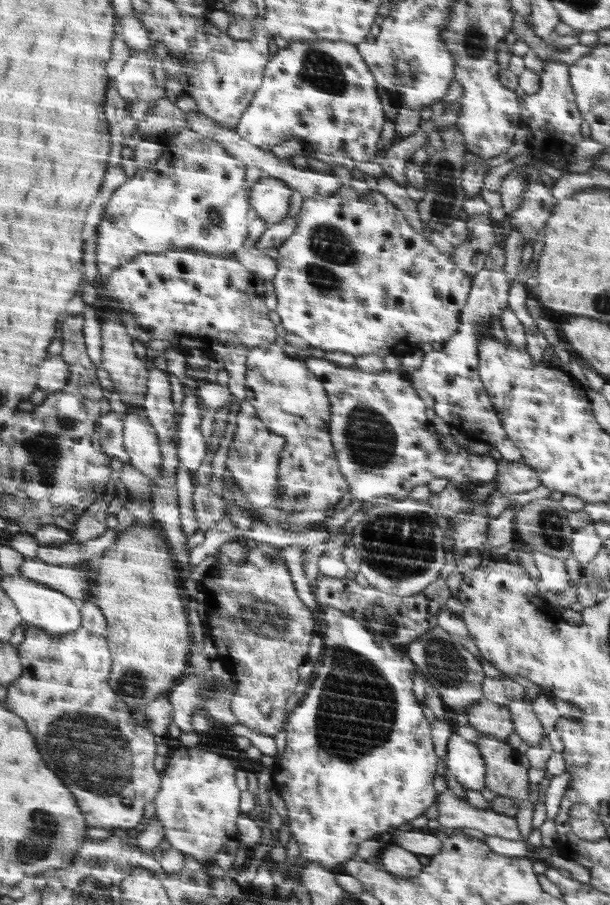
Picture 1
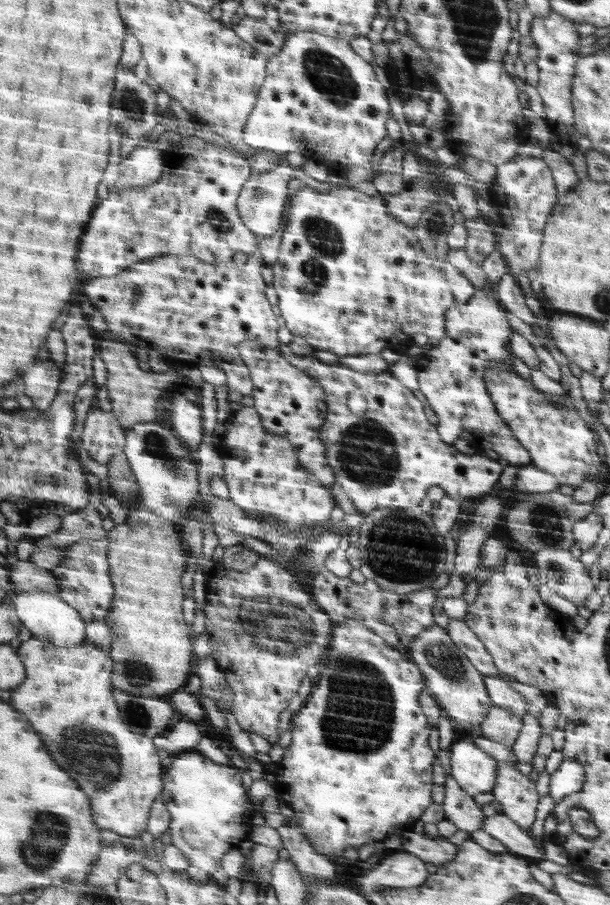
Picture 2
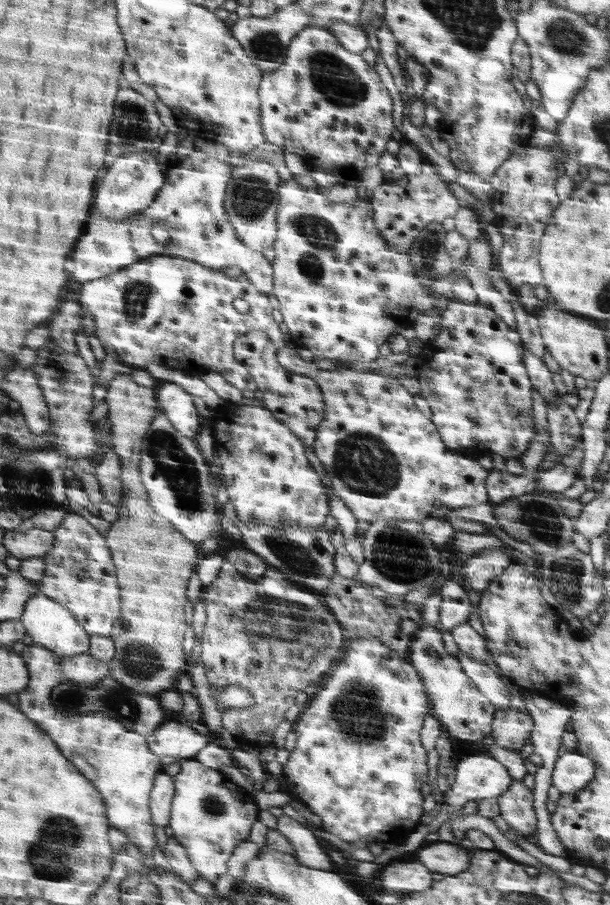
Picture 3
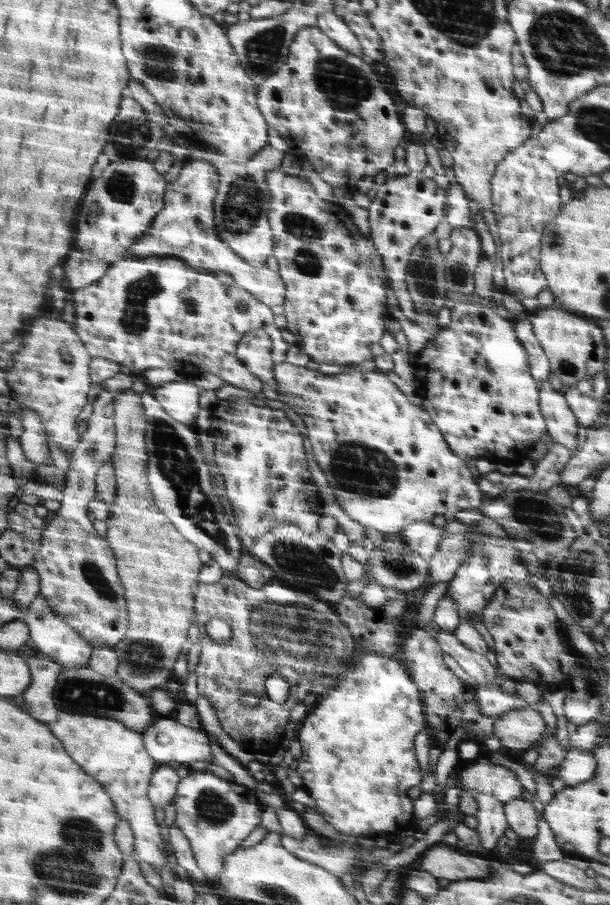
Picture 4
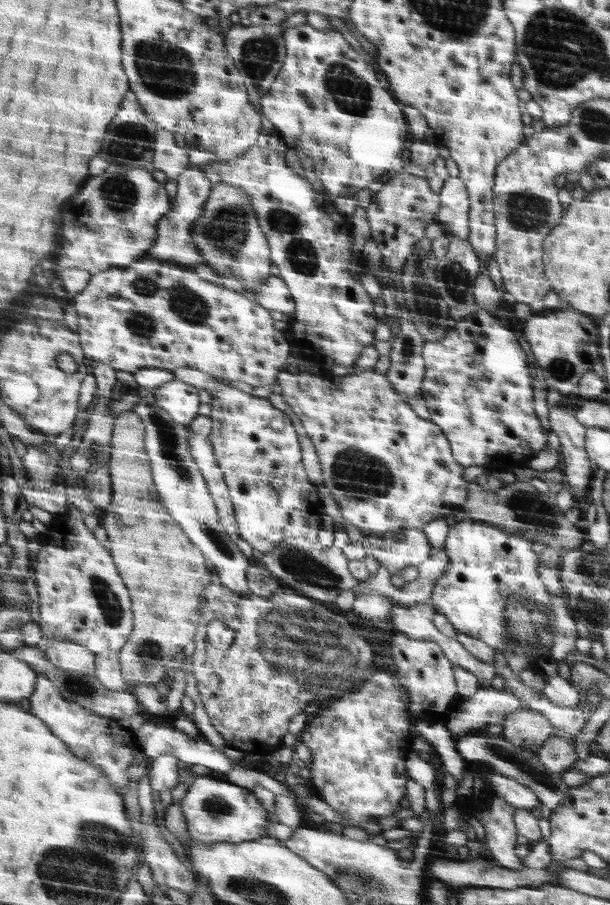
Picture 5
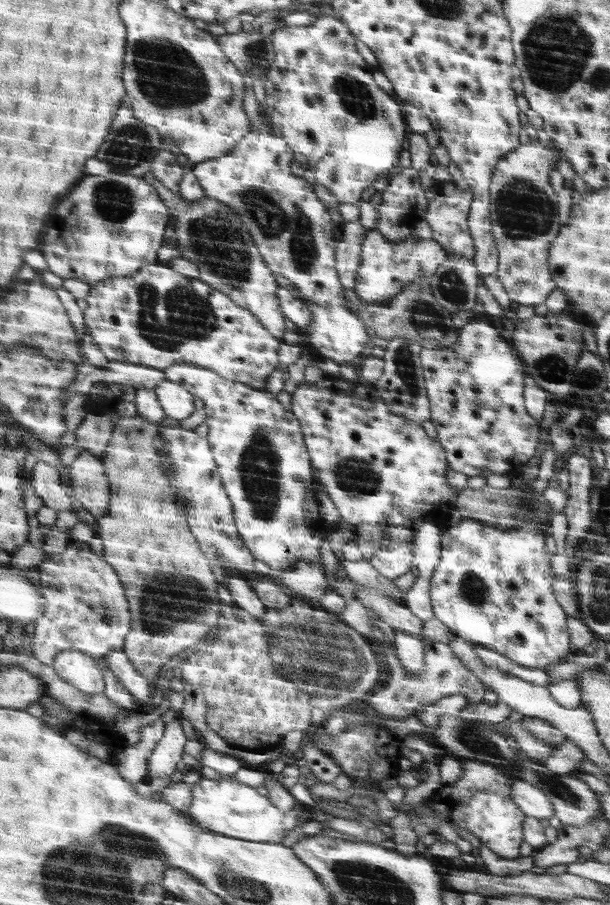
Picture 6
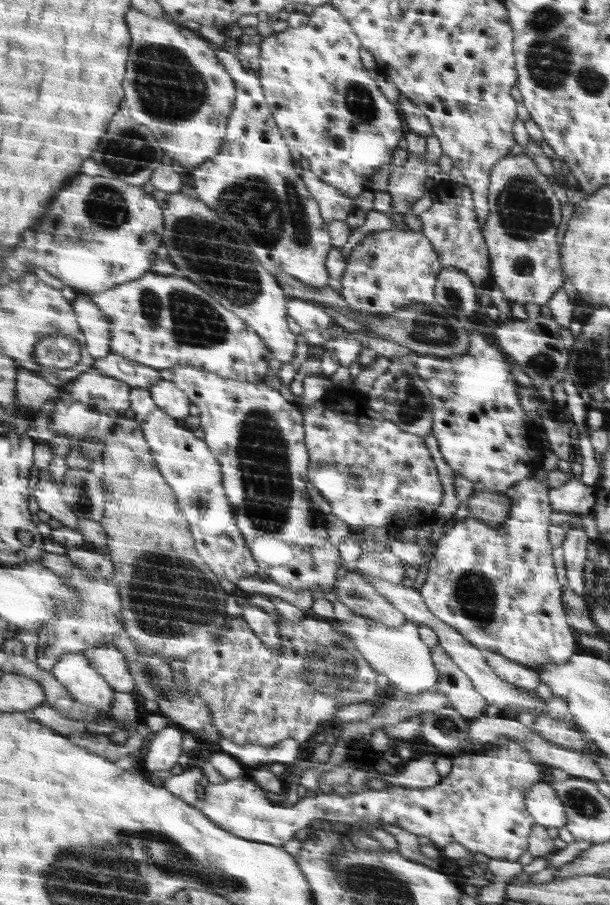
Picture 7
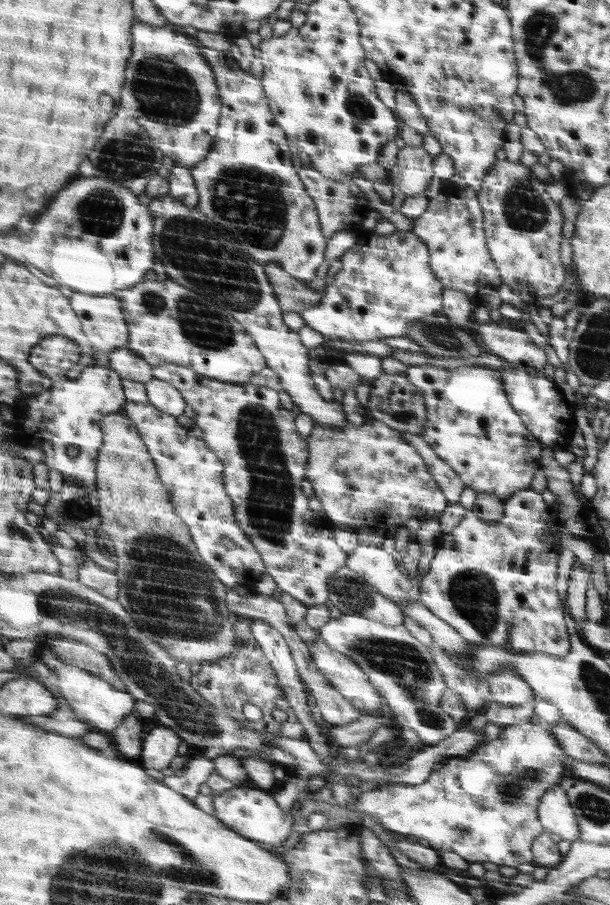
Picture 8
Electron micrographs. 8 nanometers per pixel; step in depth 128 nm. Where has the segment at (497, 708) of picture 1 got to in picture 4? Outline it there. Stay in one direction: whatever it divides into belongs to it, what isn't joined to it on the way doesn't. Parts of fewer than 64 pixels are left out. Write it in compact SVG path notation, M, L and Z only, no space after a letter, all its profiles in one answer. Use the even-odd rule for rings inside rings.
M526 706L505 712L496 718L493 725L493 736L498 738L502 747L521 754L536 746L536 743L540 741L540 737L544 735L546 726L547 724L544 722L544 719L542 719L542 715L540 715L538 709Z

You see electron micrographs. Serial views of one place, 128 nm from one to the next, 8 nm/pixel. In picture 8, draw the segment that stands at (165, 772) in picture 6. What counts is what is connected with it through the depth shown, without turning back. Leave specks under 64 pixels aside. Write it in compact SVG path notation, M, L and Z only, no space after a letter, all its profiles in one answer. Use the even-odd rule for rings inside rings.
M159 725L146 736L141 763L145 768L164 770L178 758L184 740L172 728Z

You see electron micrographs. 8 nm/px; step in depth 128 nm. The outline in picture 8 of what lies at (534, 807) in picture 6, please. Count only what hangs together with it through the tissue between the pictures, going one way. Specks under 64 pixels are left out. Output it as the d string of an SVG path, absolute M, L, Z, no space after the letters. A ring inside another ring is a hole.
M551 788L539 801L538 814L546 832L557 834L571 843L579 839L579 822L565 789Z

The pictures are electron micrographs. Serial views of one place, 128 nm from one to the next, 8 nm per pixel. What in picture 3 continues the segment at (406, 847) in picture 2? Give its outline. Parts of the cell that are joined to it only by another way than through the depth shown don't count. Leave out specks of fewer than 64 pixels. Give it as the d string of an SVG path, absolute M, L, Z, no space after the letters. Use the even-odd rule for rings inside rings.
M440 840L424 843L412 856L428 870L442 875L458 875L470 867L470 856L467 849Z

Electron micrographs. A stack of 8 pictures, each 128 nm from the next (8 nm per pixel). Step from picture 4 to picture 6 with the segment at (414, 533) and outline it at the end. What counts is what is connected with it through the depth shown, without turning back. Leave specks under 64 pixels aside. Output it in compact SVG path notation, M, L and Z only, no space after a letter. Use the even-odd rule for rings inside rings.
M413 541L412 545L392 545L390 548L382 546L369 563L372 568L375 568L382 576L394 580L406 572L414 569L413 564Z

